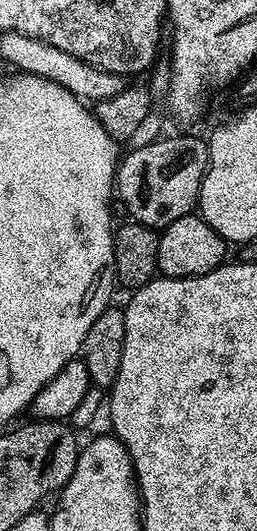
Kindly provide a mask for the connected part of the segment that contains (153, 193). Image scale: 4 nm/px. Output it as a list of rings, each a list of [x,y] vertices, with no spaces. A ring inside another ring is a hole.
[[[181,135],[178,139],[157,139],[135,148],[118,162],[115,191],[136,222],[144,227],[164,229],[171,221],[194,214],[208,167],[209,145],[204,138]]]

